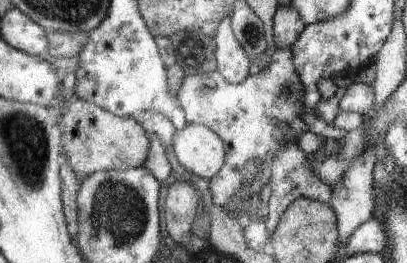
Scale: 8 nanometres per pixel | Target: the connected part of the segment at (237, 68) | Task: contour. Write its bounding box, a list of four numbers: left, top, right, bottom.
[212,17,249,85]

